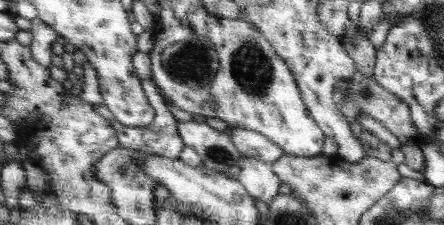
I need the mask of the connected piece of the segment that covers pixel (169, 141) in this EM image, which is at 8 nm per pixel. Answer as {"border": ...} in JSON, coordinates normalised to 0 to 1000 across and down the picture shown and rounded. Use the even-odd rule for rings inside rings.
{"border":[[[320,356],[318,387],[322,413],[329,418],[340,476],[349,489],[347,533],[333,560],[286,564],[284,556],[277,556],[255,520],[255,507],[234,471],[234,462],[207,462],[207,480],[227,520],[245,533],[245,547],[252,551],[255,573],[261,582],[266,636],[277,653],[297,653],[302,667],[333,653],[333,662],[338,662],[342,680],[351,680],[351,689],[381,707],[403,702],[403,684],[417,644],[401,587],[401,538],[394,529],[385,493],[381,493],[374,449],[365,436],[347,369],[340,369],[340,356]]]}

